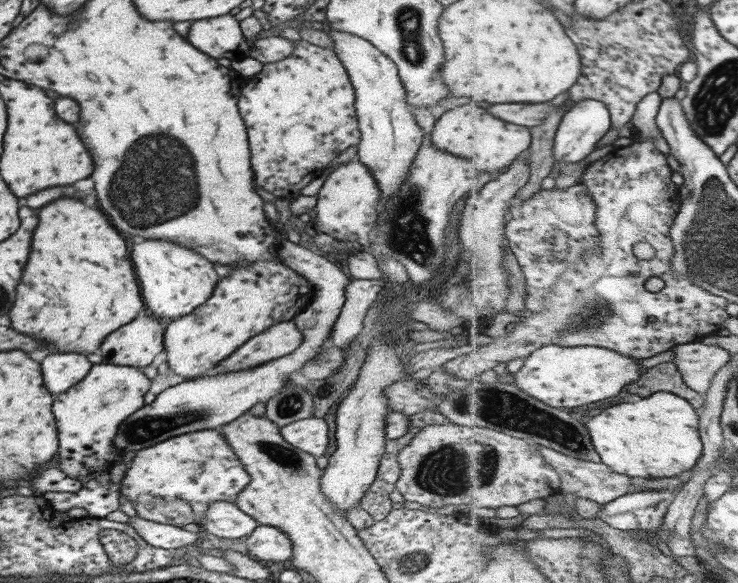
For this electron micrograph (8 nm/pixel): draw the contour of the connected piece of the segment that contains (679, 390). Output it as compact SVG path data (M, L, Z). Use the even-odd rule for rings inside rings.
M672 361L644 369L641 378L637 382L631 382L628 386L629 392L639 394L643 398L663 391L678 394L681 398L688 399L699 411L706 403L706 395L693 390L693 387L687 386L681 378L681 372L677 370L677 366Z

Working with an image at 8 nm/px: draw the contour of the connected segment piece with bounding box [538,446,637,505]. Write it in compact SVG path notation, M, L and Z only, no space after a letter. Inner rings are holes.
M538 447L541 454L545 456L545 460L551 463L553 468L561 474L561 492L573 493L577 497L588 498L600 505L606 505L619 497L631 493L631 485L637 479L625 474L619 474L619 472L613 472L613 468L607 466L603 461L589 462L579 460L557 452L557 450L553 450L552 448Z

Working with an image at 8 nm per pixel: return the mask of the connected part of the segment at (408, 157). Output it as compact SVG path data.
M330 30L331 49L345 67L355 94L355 114L359 131L356 159L373 176L377 189L381 192L379 201L395 198L408 176L413 159L423 140L423 129L417 125L414 116L405 103L405 91L398 77L395 64L381 54L367 40L357 38L347 32Z

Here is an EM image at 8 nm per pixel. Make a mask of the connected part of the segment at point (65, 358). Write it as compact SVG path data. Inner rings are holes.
M79 353L49 354L41 362L41 374L43 374L43 382L45 382L43 386L51 394L61 394L83 380L91 366L87 357L79 356Z

